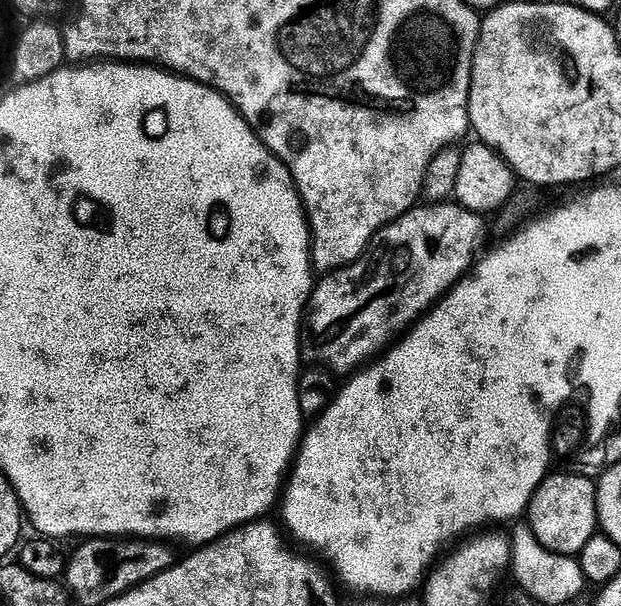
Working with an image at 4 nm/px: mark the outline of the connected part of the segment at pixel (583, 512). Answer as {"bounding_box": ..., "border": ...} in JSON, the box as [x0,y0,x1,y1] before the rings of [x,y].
{"bounding_box":[527,471,598,558],"border":[[[576,471],[570,473],[550,472],[537,488],[527,510],[527,522],[535,539],[548,552],[576,558],[583,547],[598,532],[597,486],[594,478],[582,477]]]}

